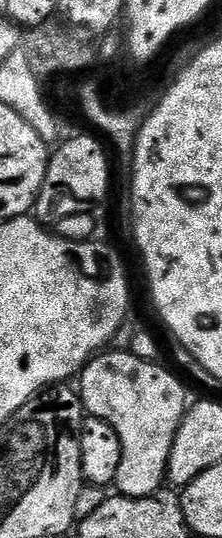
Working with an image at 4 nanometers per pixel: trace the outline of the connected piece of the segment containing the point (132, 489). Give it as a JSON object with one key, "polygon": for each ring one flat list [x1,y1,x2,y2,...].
{"polygon":[[106,350,94,357,80,373,82,388,80,395,82,407,89,415,100,418,120,434,120,446,122,457,120,458,120,470,116,470,114,484,117,491,123,496,132,498,144,498,152,496,167,483,166,471,168,470,168,458,172,454,172,442,176,438,176,430,182,421,182,415,186,413,188,399,186,400,186,388,166,368,161,368,161,363,153,360,141,360,134,353,127,351]]}

